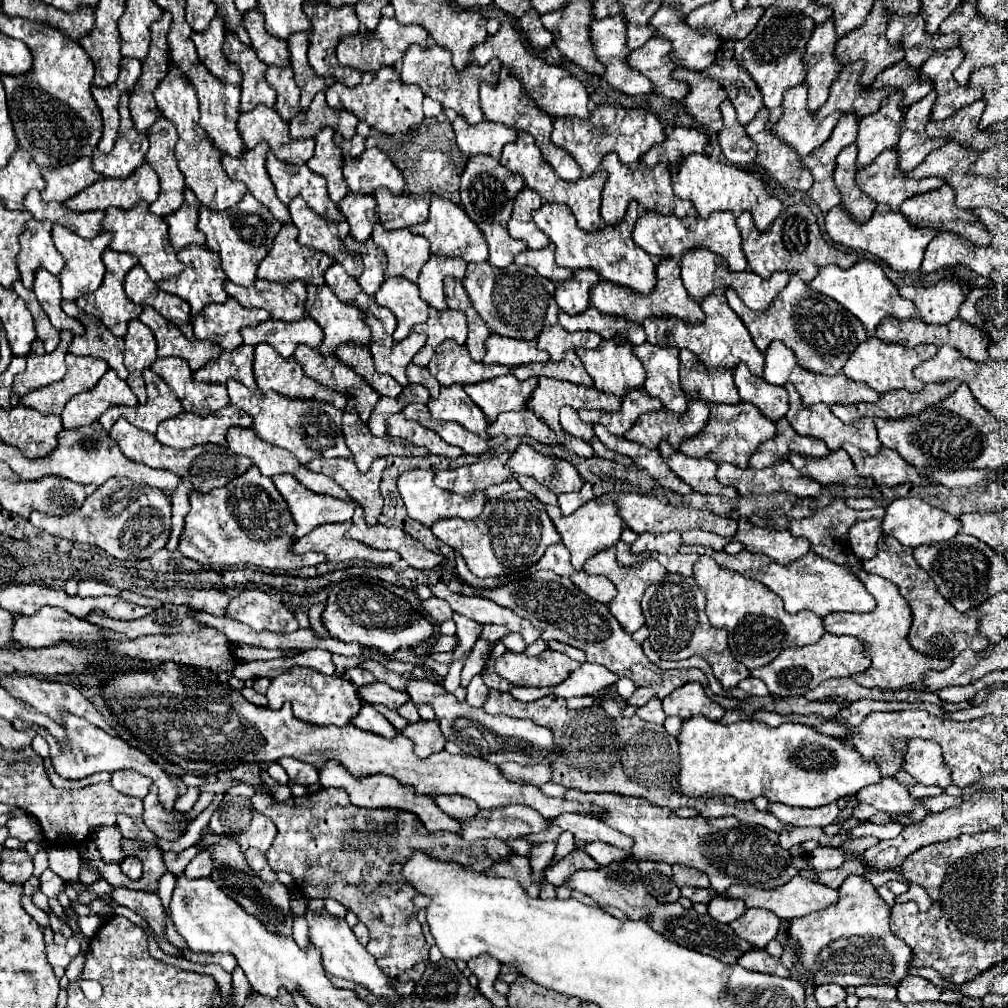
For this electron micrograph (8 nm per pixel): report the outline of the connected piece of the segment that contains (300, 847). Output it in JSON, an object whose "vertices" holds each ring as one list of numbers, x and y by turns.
{"vertices":[[320,788,316,794,310,796,298,796,298,798,290,796,286,802,278,802,272,794,258,790,252,796,252,804,256,812,268,816,278,828,274,846,266,852,270,868,274,872,288,872,294,878,294,884,304,898,308,900,332,898,344,904,350,912,354,912,358,920,366,924,372,936,366,950,376,958,382,972,390,978,396,978,404,970,410,970,412,966,428,960,428,944,422,936,422,928,408,926,408,920,416,920,418,908,414,906,414,902,410,902,410,894,408,894,410,882,402,876,404,862,414,852,422,850,436,860,454,862,464,868,484,872,492,866,492,862,500,862,512,854,512,850,502,840,476,840,470,844,466,840,460,840,460,836,454,832,428,832,420,822,420,818,406,810,358,808,354,804,346,804,344,792,336,788]]}

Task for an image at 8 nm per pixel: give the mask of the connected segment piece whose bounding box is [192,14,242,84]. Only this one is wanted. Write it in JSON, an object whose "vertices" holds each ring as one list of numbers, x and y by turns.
{"vertices":[[216,14,206,32,194,32,192,34,192,42,196,44,196,50,198,50,198,56,200,56,202,64,208,66,208,70,214,76,218,76,224,82,240,84,242,72,236,68,236,64,226,60,226,56,222,52,224,32,226,32,224,20,222,20,220,14]]}

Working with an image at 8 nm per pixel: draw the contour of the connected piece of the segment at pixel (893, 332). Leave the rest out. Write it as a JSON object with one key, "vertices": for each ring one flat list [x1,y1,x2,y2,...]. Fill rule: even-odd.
{"vertices":[[884,318,878,328,876,328,876,338,884,342,894,342,894,344,904,344,904,346,918,346,918,344,952,344,956,350,962,352,962,356,976,360,976,362,986,362,988,360,988,336,980,332,980,328,966,324,960,318,954,318,952,324,928,324,920,318,910,318,910,320,898,320,898,318]]}

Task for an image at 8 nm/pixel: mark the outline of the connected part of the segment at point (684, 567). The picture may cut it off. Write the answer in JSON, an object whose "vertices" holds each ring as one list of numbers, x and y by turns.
{"vertices":[[650,554,654,556,668,572,676,572,682,576,690,576,694,564,698,562,698,554,674,554,674,556,666,556,666,554]]}

